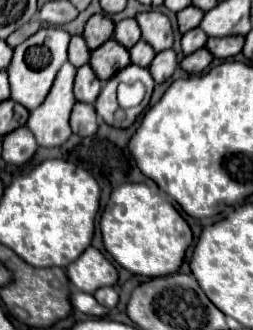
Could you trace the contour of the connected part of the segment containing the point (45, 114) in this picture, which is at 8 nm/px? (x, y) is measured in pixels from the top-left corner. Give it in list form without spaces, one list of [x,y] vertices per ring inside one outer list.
[[[64,62],[42,106],[30,110],[28,114],[26,126],[30,128],[30,132],[34,134],[40,146],[60,146],[72,134],[68,126],[68,118],[76,102],[72,94],[74,76],[76,76],[76,68],[70,66],[70,62]]]

